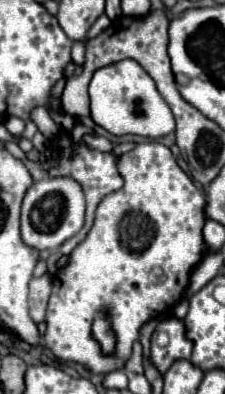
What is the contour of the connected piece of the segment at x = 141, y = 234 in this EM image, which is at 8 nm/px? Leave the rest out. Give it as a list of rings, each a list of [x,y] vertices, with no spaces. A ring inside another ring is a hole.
[[[142,142],[134,150],[122,154],[116,166],[120,176],[124,178],[124,186],[104,196],[98,204],[92,230],[74,248],[74,252],[68,258],[68,264],[54,274],[54,288],[46,310],[46,348],[50,348],[54,356],[62,362],[78,362],[98,374],[108,374],[126,364],[126,360],[132,354],[132,344],[138,340],[140,328],[148,320],[166,314],[180,302],[182,294],[188,288],[192,268],[204,258],[204,196],[172,158],[170,148],[166,148],[160,142]],[[100,310],[110,312],[112,328],[118,340],[114,356],[102,356],[100,346],[92,340],[90,326]]]

